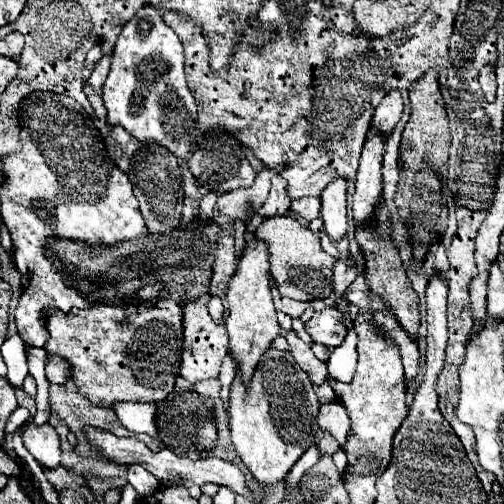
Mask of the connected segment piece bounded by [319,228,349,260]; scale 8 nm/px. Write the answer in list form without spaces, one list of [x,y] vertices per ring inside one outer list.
[[[321,228],[321,232],[319,232],[319,238],[321,238],[321,248],[323,248],[329,256],[333,256],[333,258],[337,258],[337,260],[345,260],[345,258],[349,256],[349,240],[347,240],[347,238],[339,240],[339,242],[331,242],[331,240],[327,238],[327,234],[325,234],[323,228]]]

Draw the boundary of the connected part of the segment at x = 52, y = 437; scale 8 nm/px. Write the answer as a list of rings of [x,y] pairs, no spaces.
[[[51,424],[27,428],[23,432],[23,444],[41,466],[53,469],[60,465],[61,440]]]

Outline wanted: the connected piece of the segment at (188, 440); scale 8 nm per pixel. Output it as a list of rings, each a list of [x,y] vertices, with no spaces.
[[[181,392],[181,394],[169,394],[163,402],[159,402],[159,432],[163,442],[173,450],[177,456],[189,456],[199,458],[199,454],[213,446],[217,434],[215,434],[215,418],[209,400],[203,400],[195,392]]]

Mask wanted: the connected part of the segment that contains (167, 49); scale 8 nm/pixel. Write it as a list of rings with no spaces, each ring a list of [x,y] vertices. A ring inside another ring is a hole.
[[[141,8],[123,26],[111,54],[111,70],[103,86],[103,102],[109,128],[121,126],[135,140],[161,144],[177,158],[185,158],[191,152],[199,128],[197,104],[183,74],[183,46],[155,8]]]

